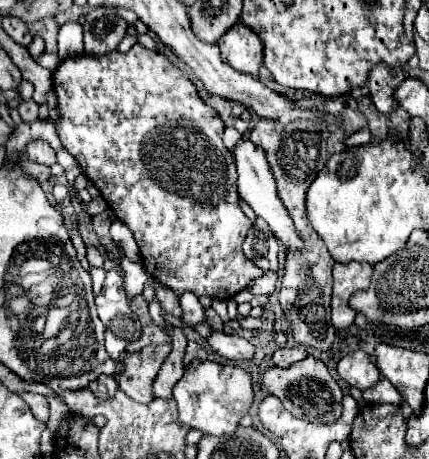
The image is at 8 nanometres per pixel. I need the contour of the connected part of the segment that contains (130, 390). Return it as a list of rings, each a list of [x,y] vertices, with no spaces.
[[[169,344],[165,346],[147,346],[137,354],[125,354],[125,372],[121,374],[119,388],[133,398],[135,402],[151,402],[153,394],[153,380],[169,354]]]

